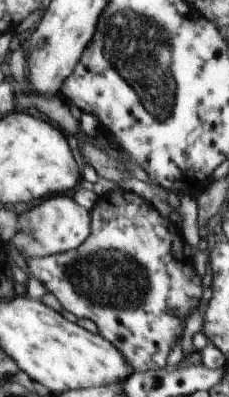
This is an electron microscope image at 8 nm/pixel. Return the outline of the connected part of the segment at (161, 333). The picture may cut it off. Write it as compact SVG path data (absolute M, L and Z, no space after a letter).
M115 188L113 191L102 195L93 205L90 211L91 229L90 237L82 243L81 246L77 246L74 250L45 256L42 258L25 258L28 263L29 275L38 279L42 284L42 287L47 291L53 293L59 300L62 307L71 311L75 317L79 320L85 318L95 322L98 327L98 333L101 334L108 342L111 342L115 347L119 348L121 354L125 356L125 359L130 365L130 373L133 372L146 372L151 370L162 370L168 366L168 357L171 348L181 340L182 333L185 331L187 320L194 310L200 307L201 295L204 294L203 283L201 282L202 276L197 274L191 261L191 257L186 256L183 252L183 245L185 239L183 238L181 226L177 227L173 220L157 212L151 202L145 200L145 198L139 195L126 191L121 188Z

